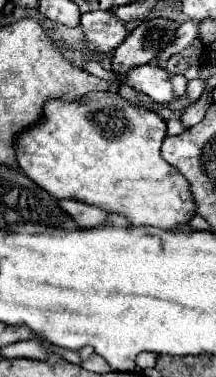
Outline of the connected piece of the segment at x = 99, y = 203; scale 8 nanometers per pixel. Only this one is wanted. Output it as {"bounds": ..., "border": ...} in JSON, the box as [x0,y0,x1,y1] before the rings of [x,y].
{"bounds":[17,93,195,229],"border":[[[89,93],[75,103],[47,101],[45,119],[17,137],[17,161],[23,173],[55,199],[81,199],[87,205],[123,215],[131,225],[153,225],[175,229],[189,225],[195,215],[195,199],[189,181],[161,157],[161,143],[167,137],[165,121],[145,107],[139,107],[117,93]]]}

